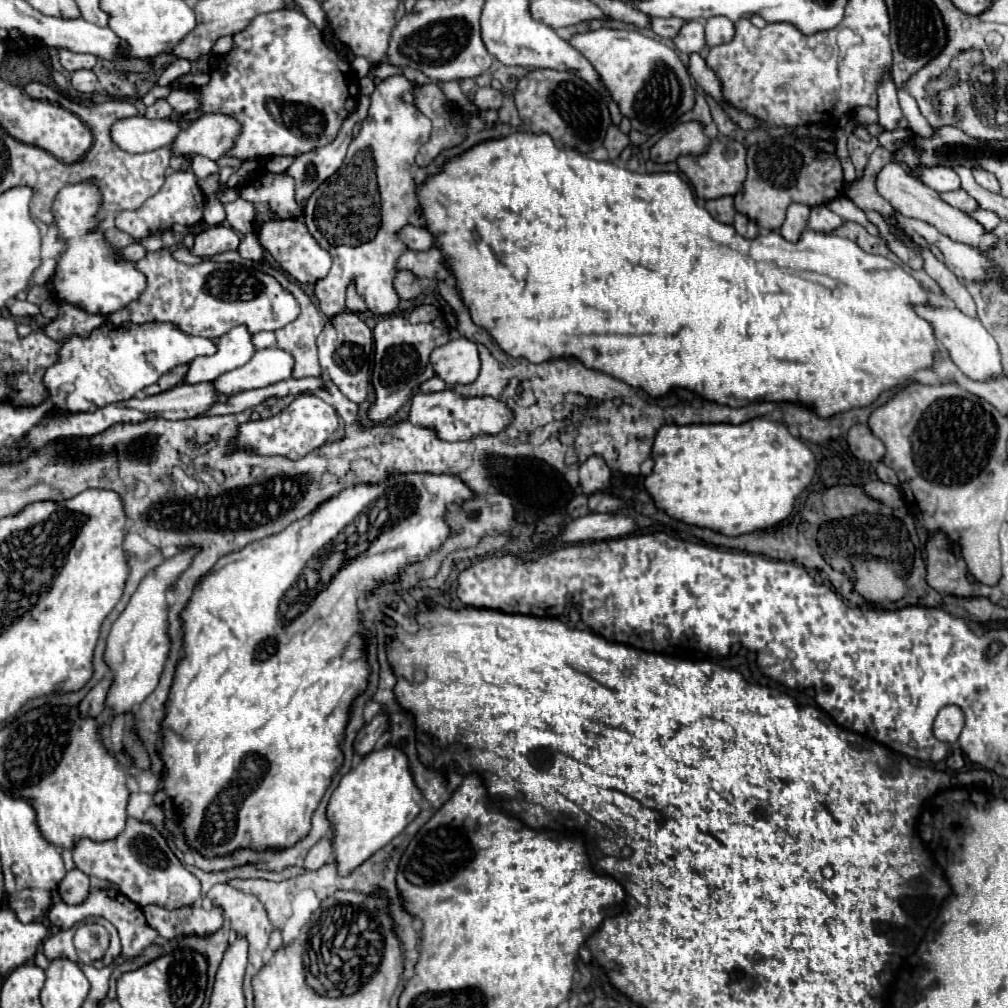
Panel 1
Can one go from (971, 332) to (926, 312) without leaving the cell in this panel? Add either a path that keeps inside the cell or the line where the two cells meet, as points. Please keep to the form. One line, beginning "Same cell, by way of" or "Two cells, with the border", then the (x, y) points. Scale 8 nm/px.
Same cell, by way of (949, 325)

